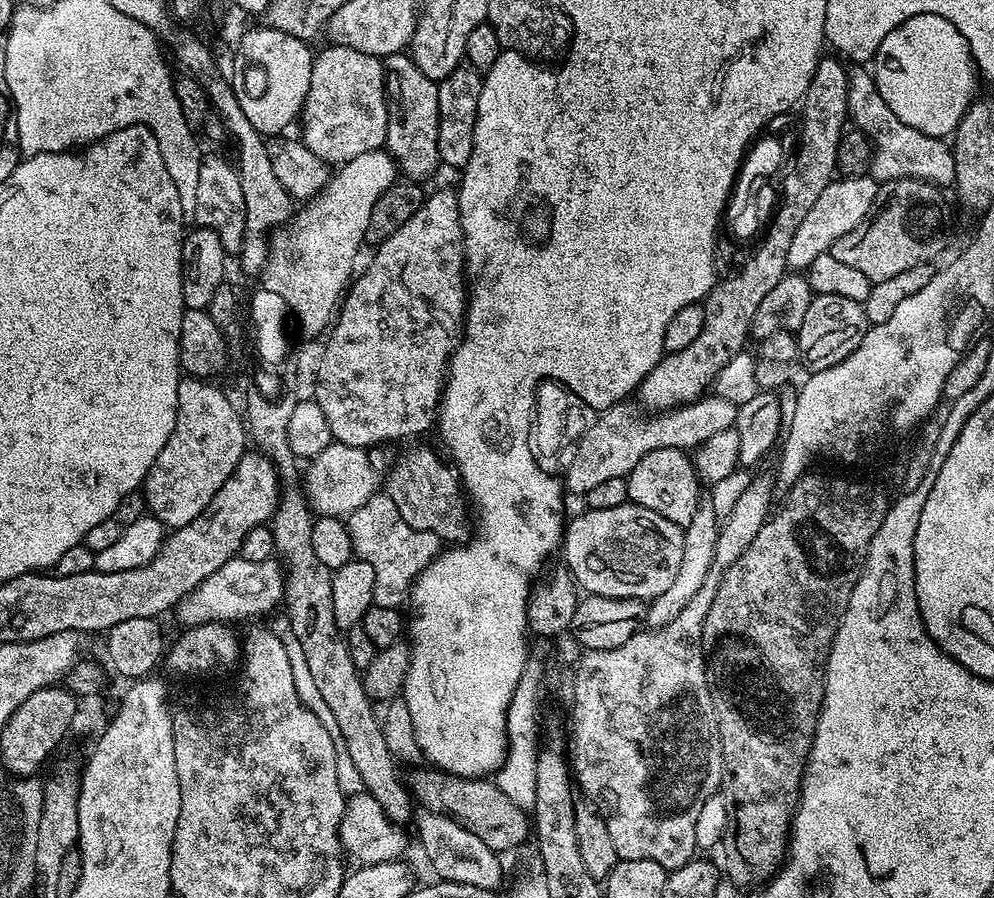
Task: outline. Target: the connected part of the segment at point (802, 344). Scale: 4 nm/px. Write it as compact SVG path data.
M842 294L813 295L810 310L806 310L806 318L802 318L795 333L800 360L808 363L812 370L834 366L842 362L842 358L854 354L854 350L858 350L858 342L862 342L869 327L861 301L842 298Z

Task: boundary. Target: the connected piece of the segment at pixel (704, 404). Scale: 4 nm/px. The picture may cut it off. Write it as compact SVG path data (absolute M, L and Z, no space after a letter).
M715 394L705 395L693 404L670 408L666 412L652 415L633 404L621 402L612 408L603 409L598 422L586 430L583 441L575 446L569 468L562 477L569 493L585 494L593 490L594 486L607 482L609 478L619 476L626 478L630 470L634 470L634 466L638 466L638 462L642 462L642 458L650 454L650 450L663 448L695 450L710 438L714 438L714 434L736 426L738 405Z

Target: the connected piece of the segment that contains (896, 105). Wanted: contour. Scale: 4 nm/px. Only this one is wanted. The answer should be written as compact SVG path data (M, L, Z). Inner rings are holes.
M918 14L902 22L878 46L874 57L878 94L906 126L948 138L955 133L976 92L978 69L966 38L938 14Z

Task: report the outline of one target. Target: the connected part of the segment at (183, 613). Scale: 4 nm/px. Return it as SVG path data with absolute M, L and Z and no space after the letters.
M243 558L227 560L210 578L206 578L186 598L182 598L174 609L174 616L184 623L185 629L196 628L199 624L248 620L251 616L264 616L284 599L285 569L279 559L250 562Z

